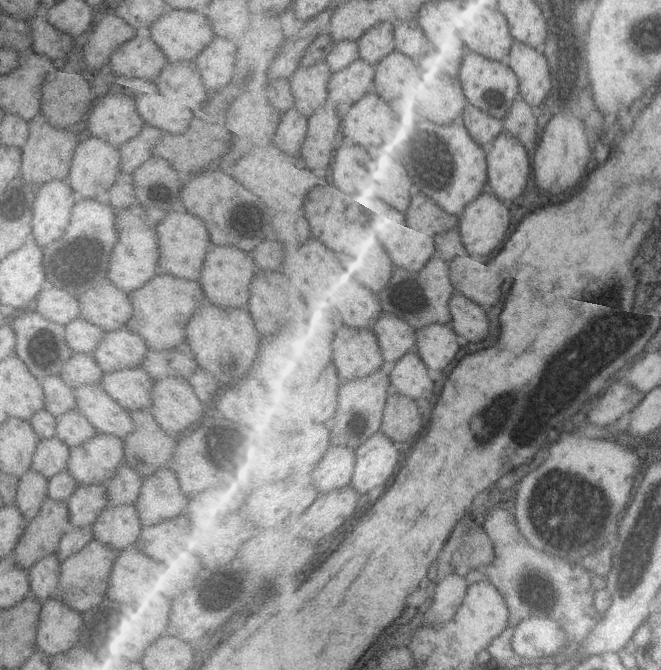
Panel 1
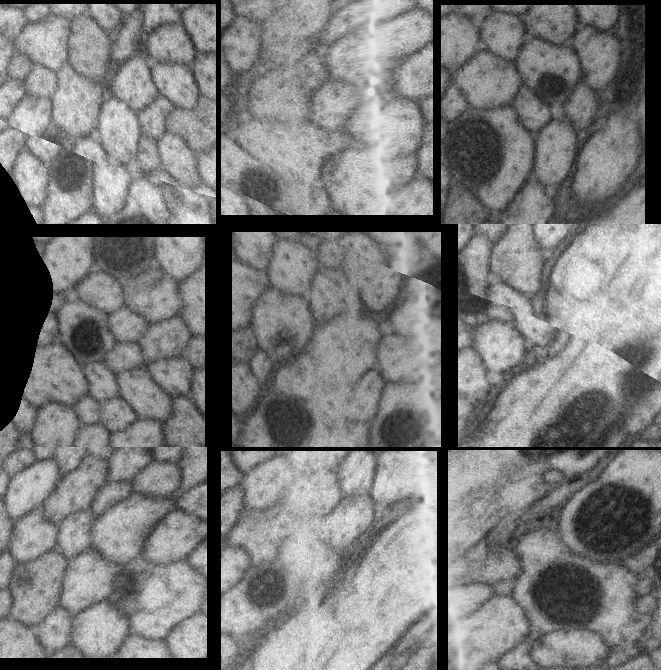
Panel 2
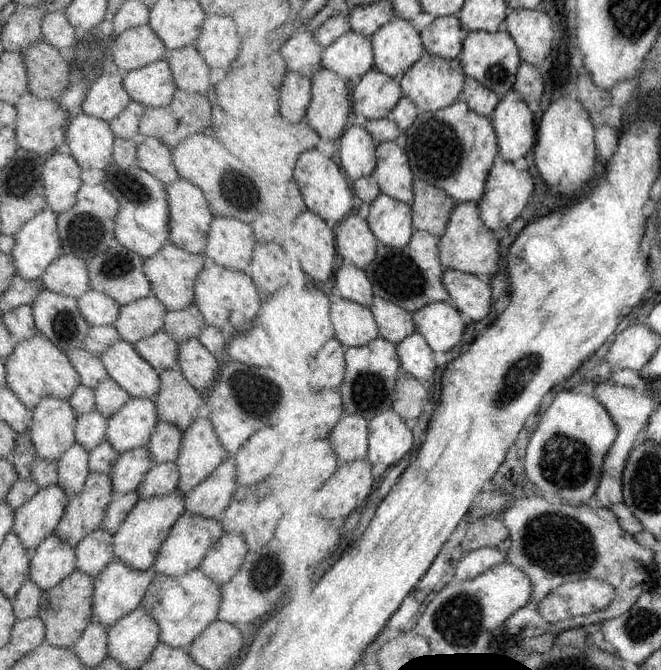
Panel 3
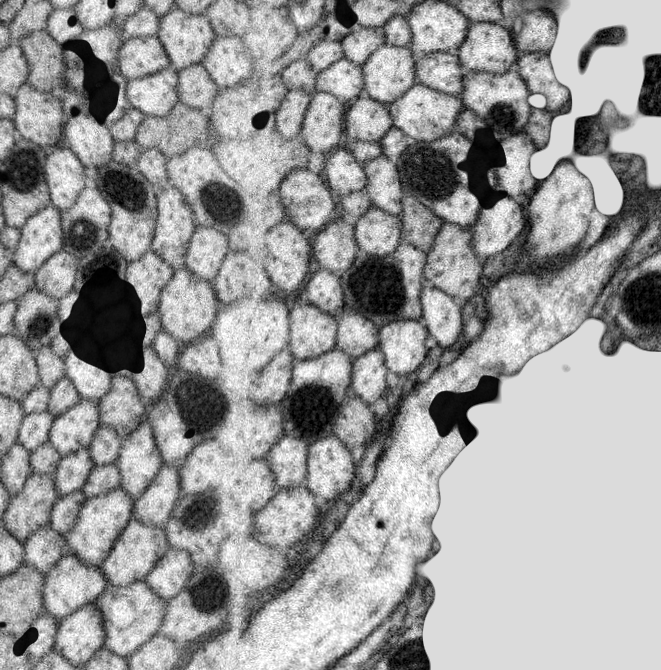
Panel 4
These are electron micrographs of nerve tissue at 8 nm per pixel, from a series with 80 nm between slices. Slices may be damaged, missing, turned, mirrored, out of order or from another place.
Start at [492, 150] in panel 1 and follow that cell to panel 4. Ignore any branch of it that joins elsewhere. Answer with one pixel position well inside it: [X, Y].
[520, 162]

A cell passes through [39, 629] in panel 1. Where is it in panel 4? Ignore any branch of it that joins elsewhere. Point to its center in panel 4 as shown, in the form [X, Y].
[69, 585]

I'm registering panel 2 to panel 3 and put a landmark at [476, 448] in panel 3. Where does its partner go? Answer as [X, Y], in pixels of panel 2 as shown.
[513, 482]

